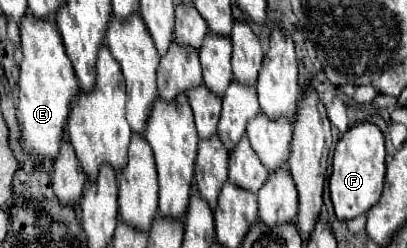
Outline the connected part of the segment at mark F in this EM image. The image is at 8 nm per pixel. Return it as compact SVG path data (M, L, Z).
M356 122L344 134L334 150L332 162L332 176L330 176L330 196L334 202L336 216L340 220L356 218L362 212L368 212L382 194L384 188L384 174L386 174L386 148L384 148L384 134L372 122Z

